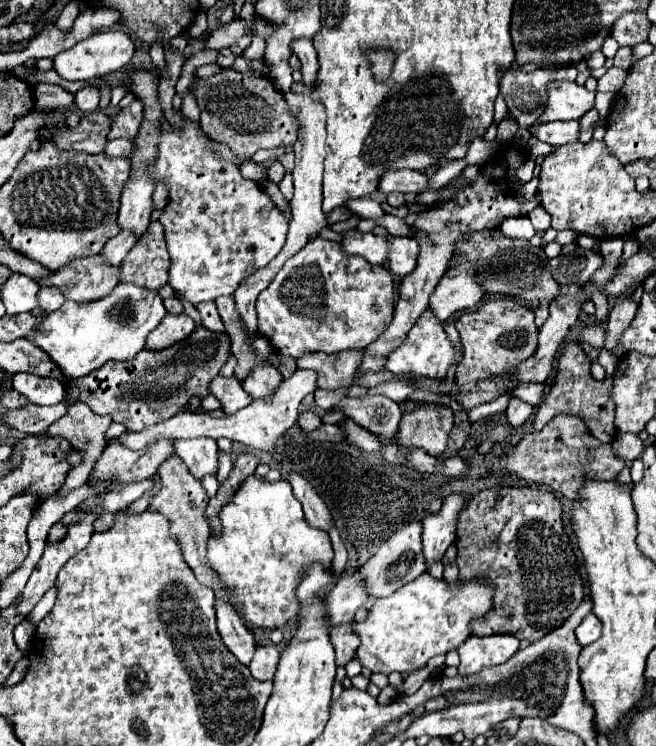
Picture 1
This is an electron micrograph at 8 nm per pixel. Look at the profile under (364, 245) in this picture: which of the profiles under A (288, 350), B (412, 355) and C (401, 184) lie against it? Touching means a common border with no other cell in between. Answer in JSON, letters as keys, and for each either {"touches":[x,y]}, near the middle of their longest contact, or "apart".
{"A":{"touches":[361,255]},"B":"apart","C":"apart"}

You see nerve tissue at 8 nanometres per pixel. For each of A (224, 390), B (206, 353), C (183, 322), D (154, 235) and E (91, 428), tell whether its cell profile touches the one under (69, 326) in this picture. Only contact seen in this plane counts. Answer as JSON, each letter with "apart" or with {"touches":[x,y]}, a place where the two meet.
{"A":"apart","B":{"touches":[105,364]},"C":{"touches":[154,329]},"D":{"touches":[139,285]},"E":"apart"}

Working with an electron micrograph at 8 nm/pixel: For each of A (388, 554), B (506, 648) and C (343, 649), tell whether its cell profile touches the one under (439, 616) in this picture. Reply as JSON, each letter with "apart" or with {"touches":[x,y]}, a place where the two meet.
{"A":{"touches":[400,587]},"B":{"touches":[464,641]},"C":{"touches":[357,638]}}

